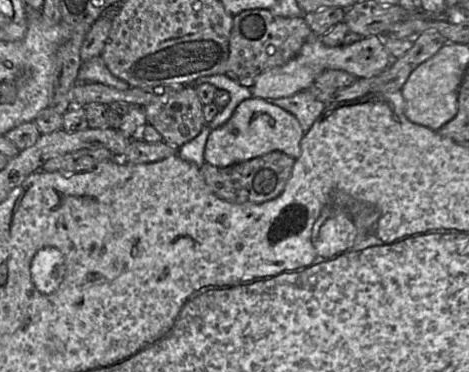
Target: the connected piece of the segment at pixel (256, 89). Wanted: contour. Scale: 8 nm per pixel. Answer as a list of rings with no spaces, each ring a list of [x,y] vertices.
[[[316,35],[304,43],[299,53],[282,66],[260,73],[249,88],[255,98],[277,99],[290,97],[308,89],[325,70],[343,70],[358,78],[377,76],[391,63],[392,58],[384,46],[381,36],[371,35],[349,45],[328,47]]]

